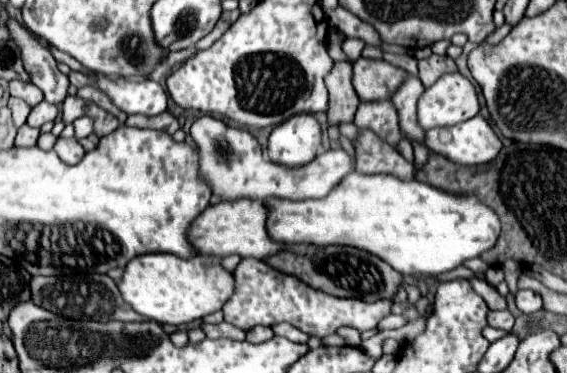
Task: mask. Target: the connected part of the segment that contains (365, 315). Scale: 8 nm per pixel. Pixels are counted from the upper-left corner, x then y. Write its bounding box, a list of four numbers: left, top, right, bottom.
[223,258,391,338]

